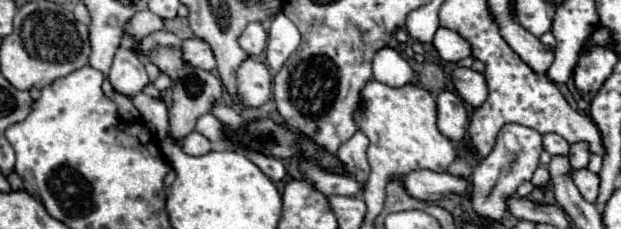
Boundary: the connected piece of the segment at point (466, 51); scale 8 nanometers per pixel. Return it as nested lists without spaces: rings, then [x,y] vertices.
[[[439,27],[435,31],[433,45],[439,51],[439,57],[443,61],[457,63],[459,59],[465,59],[465,57],[471,55],[471,47],[467,45],[467,41],[457,31],[447,29],[447,27]]]

